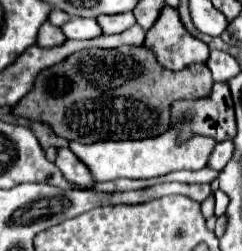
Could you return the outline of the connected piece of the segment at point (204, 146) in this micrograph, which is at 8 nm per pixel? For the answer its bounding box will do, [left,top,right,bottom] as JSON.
[68,130,216,182]

